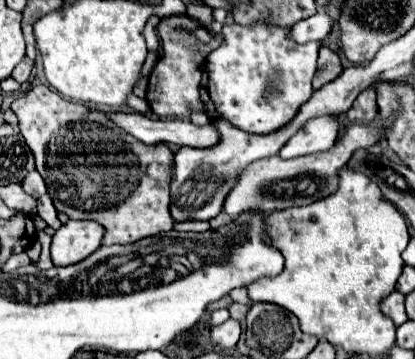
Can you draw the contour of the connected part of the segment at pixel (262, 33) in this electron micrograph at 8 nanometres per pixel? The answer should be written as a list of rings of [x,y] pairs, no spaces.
[[[261,19],[253,25],[225,25],[221,29],[221,47],[213,49],[203,65],[201,77],[201,103],[209,119],[225,119],[233,127],[253,133],[253,135],[269,135],[283,129],[293,117],[299,113],[301,105],[307,103],[313,95],[313,75],[317,71],[317,51],[321,41],[311,41],[303,45],[295,43],[289,37],[289,27],[277,27],[271,23],[263,23]]]

